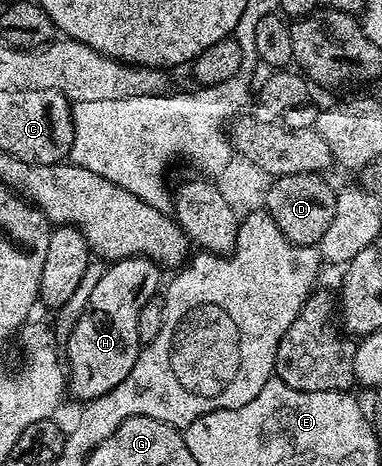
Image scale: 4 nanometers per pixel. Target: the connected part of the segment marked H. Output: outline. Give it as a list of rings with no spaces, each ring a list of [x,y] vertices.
[[[146,256],[114,260],[106,267],[103,278],[95,285],[95,291],[88,299],[83,312],[79,314],[79,320],[75,322],[75,330],[71,330],[71,338],[63,346],[63,356],[67,361],[67,388],[71,394],[73,391],[75,399],[88,402],[99,398],[115,386],[119,386],[119,382],[123,382],[127,374],[131,374],[131,366],[135,366],[137,356],[143,347],[139,314],[143,306],[147,306],[147,302],[162,291],[161,275],[163,275],[161,265],[147,259]]]

